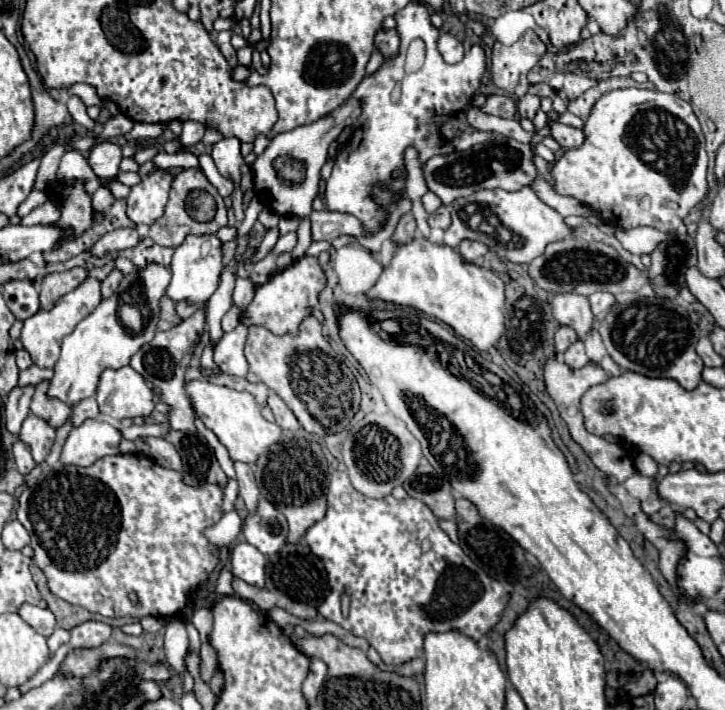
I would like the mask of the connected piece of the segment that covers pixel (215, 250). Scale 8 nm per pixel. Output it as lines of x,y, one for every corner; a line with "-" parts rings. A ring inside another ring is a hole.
191,234
183,240
183,244
175,248
169,268
173,276
167,288
167,296
171,300
187,298
191,302
205,304
219,284
219,274
223,270
223,242
215,234
203,234
203,236

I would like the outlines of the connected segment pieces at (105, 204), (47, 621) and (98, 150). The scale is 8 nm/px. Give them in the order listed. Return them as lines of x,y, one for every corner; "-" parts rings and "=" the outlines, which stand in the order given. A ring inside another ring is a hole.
99,188
97,194
93,194
93,210
95,212
105,212
113,202
115,202
115,196
111,194
109,188
=
23,604
19,608
19,616
41,636
51,636
55,628
55,616
51,614
51,610
45,610
33,604
=
101,142
87,154
89,164
97,176
113,178
119,174
119,164
123,160
121,144
115,142

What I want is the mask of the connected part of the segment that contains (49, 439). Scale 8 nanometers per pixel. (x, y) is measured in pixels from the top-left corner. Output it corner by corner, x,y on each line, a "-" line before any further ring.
31,414
23,422
19,438
31,448
31,454
33,454
35,462
43,462
43,458
49,454
49,450
53,446
55,428
51,424
47,424
43,418

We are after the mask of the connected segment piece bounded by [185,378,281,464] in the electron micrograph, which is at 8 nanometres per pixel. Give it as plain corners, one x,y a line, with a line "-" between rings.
203,378
199,380
187,380
185,382
187,398
191,400
191,408
197,412
199,420
205,424
205,428
213,430
219,442
229,450
233,460
243,460
253,464
267,448
281,438
281,428
277,424
267,422
259,414
259,404
249,392
239,392
227,386
211,384

